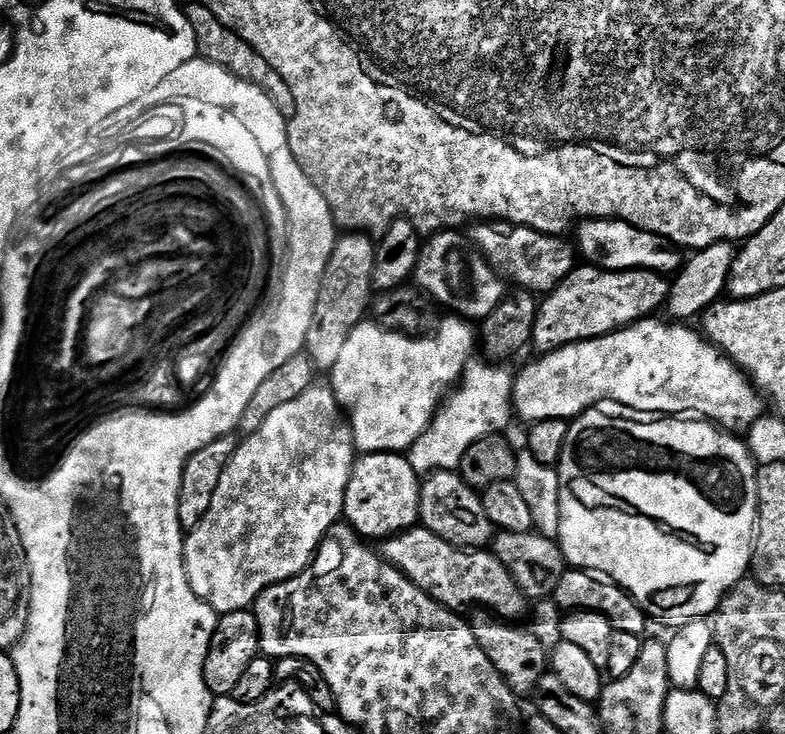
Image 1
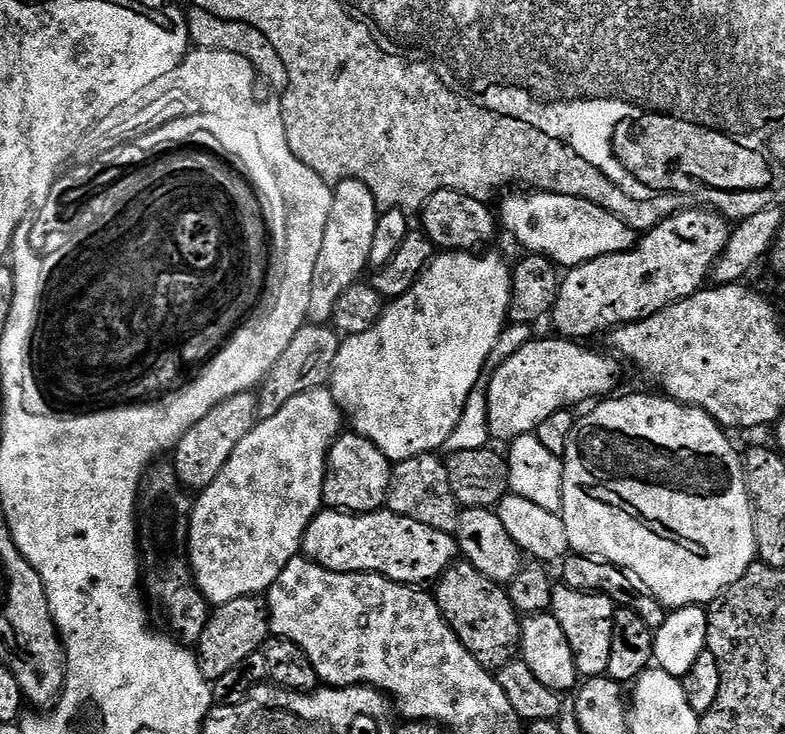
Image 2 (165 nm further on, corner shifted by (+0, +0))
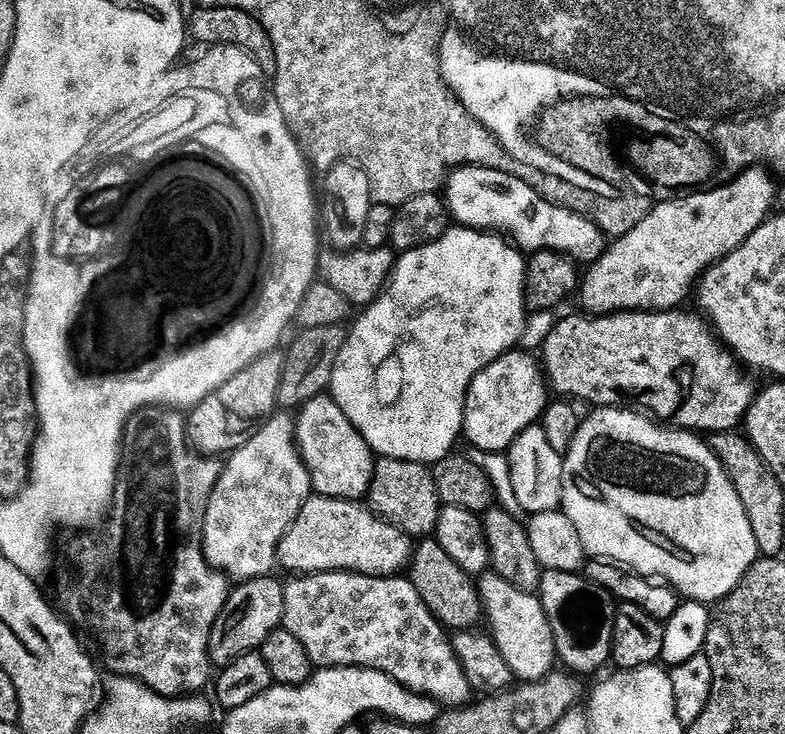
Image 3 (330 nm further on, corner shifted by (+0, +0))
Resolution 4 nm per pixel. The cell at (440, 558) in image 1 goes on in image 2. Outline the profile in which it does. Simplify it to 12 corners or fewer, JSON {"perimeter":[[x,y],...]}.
{"perimeter":[[322,510],[302,552],[326,570],[428,586],[453,533],[387,510]]}

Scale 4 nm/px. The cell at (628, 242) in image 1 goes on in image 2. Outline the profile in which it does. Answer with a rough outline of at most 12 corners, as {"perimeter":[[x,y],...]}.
{"perimeter":[[512,190],[498,220],[561,269],[629,252],[637,229],[580,196]]}

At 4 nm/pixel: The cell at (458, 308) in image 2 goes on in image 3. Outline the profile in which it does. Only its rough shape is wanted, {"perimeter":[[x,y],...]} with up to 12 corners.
{"perimeter":[[449,227],[397,259],[330,395],[380,458],[453,455],[528,262]]}

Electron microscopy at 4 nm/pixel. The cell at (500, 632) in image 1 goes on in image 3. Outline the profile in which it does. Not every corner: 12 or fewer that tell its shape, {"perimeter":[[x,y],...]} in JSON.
{"perimeter":[[434,538],[421,539],[410,579],[445,629],[481,623],[473,577]]}

